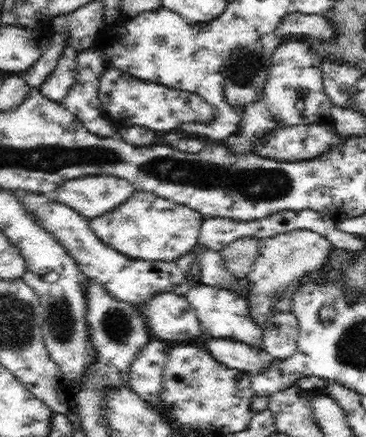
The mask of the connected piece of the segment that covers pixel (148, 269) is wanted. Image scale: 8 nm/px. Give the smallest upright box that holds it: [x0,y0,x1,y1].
[18,191,201,306]

